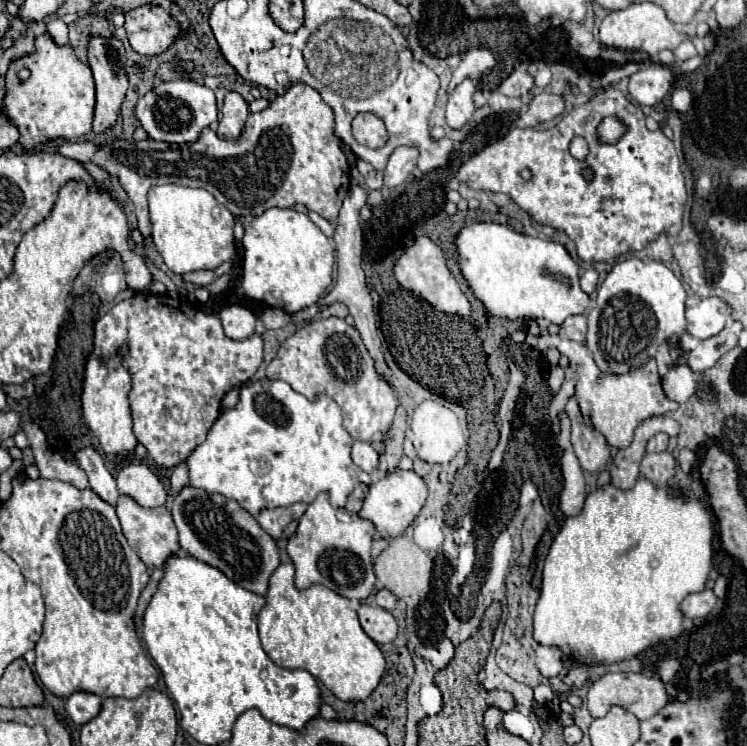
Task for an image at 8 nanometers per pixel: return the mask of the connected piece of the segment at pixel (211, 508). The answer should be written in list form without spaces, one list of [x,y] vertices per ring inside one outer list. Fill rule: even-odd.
[[[185,486],[179,496],[173,498],[171,514],[179,530],[179,546],[183,552],[221,570],[229,580],[245,590],[261,596],[267,592],[267,582],[273,570],[281,564],[277,544],[235,500]]]

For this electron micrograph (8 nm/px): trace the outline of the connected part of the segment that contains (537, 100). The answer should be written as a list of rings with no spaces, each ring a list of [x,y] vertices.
[[[545,92],[543,94],[537,94],[529,102],[527,112],[523,112],[515,120],[515,126],[517,128],[537,126],[539,122],[547,122],[547,120],[557,118],[563,112],[563,108],[565,108],[565,104],[563,104],[563,98],[561,96],[553,96],[553,94],[545,94]]]

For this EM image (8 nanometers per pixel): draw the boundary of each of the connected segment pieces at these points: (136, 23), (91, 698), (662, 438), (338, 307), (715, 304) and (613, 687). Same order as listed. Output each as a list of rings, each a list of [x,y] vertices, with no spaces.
[[[145,4],[125,14],[125,32],[135,52],[155,56],[165,52],[173,42],[187,36],[181,24],[161,6]]]
[[[75,692],[65,700],[65,708],[71,716],[71,720],[79,726],[87,724],[101,712],[101,696],[89,694],[89,692]]]
[[[659,432],[659,434],[655,434],[655,436],[649,440],[647,452],[663,452],[663,450],[667,450],[667,442],[669,442],[669,436],[663,434],[663,432]]]
[[[331,304],[329,308],[325,308],[321,312],[321,318],[329,318],[329,316],[337,316],[337,318],[345,318],[349,314],[347,306],[345,304]]]
[[[703,298],[699,304],[687,308],[687,332],[699,340],[711,338],[723,330],[729,316],[731,306],[721,298]]]
[[[607,672],[599,680],[589,686],[587,692],[587,708],[593,718],[601,718],[607,714],[611,706],[623,706],[625,710],[633,712],[639,720],[655,716],[665,704],[669,702],[665,684],[659,678],[649,678],[645,674],[625,674],[625,672]]]

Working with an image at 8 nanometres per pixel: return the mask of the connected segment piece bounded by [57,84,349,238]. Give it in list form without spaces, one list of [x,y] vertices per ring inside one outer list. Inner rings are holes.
[[[295,84],[291,86],[283,96],[275,96],[271,100],[271,106],[265,108],[263,112],[257,112],[257,114],[249,114],[247,122],[245,122],[245,128],[241,132],[241,136],[237,140],[223,140],[219,138],[211,128],[205,128],[201,138],[193,144],[183,144],[183,146],[175,146],[175,144],[167,144],[167,142],[155,142],[155,140],[143,140],[143,142],[135,142],[135,148],[131,146],[131,142],[127,140],[113,140],[113,142],[107,142],[107,144],[93,144],[89,140],[85,142],[63,142],[57,146],[57,152],[65,158],[73,158],[73,160],[79,160],[79,162],[93,162],[97,164],[99,168],[103,168],[109,176],[115,176],[119,180],[119,184],[123,186],[123,190],[127,192],[129,200],[135,204],[135,214],[137,214],[137,220],[139,220],[139,232],[149,238],[151,236],[151,220],[149,220],[149,206],[147,206],[147,192],[151,186],[157,186],[157,184],[177,184],[177,186],[193,186],[193,188],[205,188],[209,190],[215,200],[219,204],[225,204],[225,208],[235,216],[235,218],[243,218],[243,220],[249,220],[253,216],[261,216],[265,210],[269,208],[291,208],[295,204],[303,204],[307,206],[307,210],[313,210],[317,212],[321,218],[327,218],[327,220],[335,220],[337,214],[339,214],[339,208],[341,208],[341,202],[349,190],[349,164],[347,164],[347,158],[345,158],[345,152],[341,150],[341,140],[335,138],[333,134],[333,114],[331,114],[331,108],[321,100],[319,92],[315,92],[311,86],[307,84]]]

